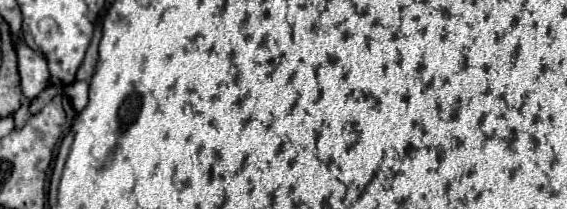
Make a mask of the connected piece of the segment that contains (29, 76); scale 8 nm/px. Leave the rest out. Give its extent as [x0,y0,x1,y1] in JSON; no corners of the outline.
[17,43,49,99]

